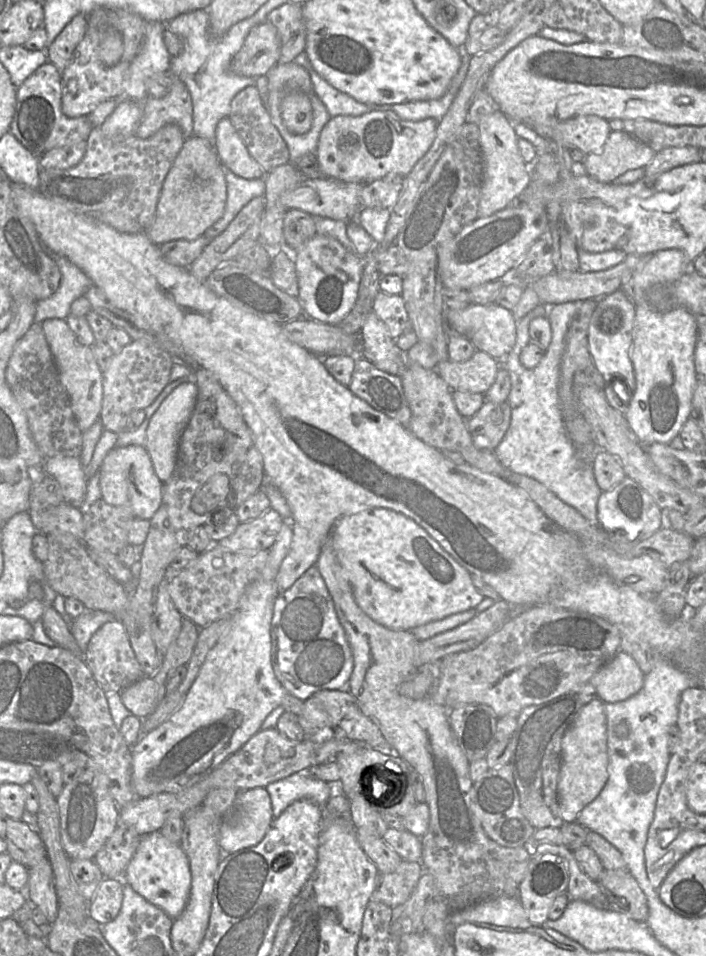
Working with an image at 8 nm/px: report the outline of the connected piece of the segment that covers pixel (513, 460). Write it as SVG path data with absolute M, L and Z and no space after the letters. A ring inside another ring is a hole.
M583 301L555 305L540 303L518 320L516 343L510 353L499 360L511 378L511 391L507 399L511 407L511 422L504 438L493 452L506 468L537 480L563 502L575 508L589 523L599 524L597 502L602 490L595 481L591 462L579 454L566 433L558 394L566 335L582 303ZM540 316L548 317L552 340L539 364L528 369L521 363L521 352L531 342L530 322Z

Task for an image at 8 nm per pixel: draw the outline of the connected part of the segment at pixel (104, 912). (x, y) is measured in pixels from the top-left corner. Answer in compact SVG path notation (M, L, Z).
M104 878L89 901L89 915L98 923L112 921L119 914L123 901L123 880Z

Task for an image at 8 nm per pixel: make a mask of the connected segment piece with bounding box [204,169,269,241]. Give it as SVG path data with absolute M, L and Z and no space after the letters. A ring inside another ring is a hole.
M225 169L224 175L227 183L227 201L221 218L212 224L206 231L208 241L223 232L237 213L253 198L264 195L266 190L265 172L260 178L244 179Z

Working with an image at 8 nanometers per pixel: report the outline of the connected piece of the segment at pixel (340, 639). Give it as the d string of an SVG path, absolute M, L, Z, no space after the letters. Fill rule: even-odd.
M316 565L309 567L288 589L279 593L271 624L272 665L284 689L302 701L320 690L348 686L353 656L334 602Z

